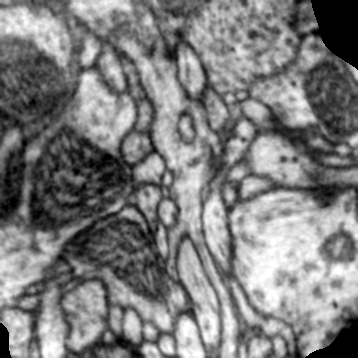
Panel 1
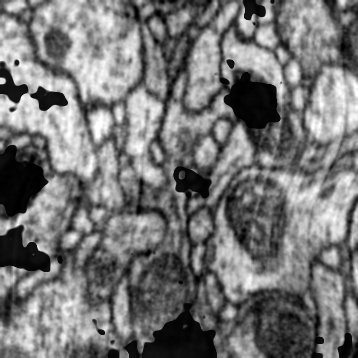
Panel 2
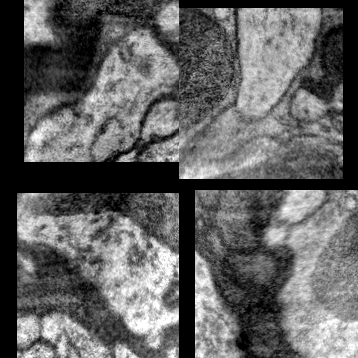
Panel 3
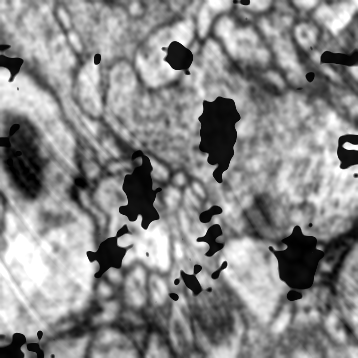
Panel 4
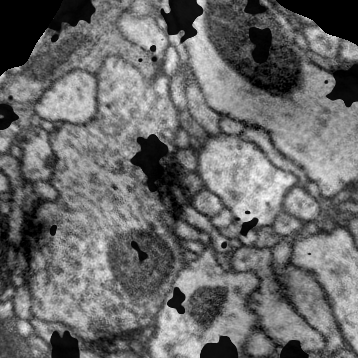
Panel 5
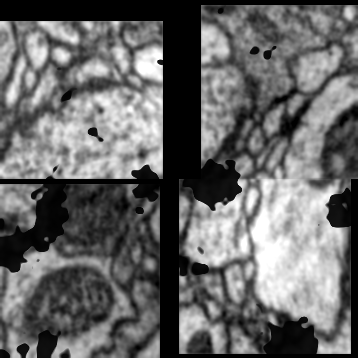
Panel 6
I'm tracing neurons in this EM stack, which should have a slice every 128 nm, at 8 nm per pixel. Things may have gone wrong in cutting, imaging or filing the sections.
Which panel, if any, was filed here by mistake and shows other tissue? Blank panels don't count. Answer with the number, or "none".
3

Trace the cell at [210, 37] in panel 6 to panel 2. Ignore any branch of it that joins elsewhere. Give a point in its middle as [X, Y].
[203, 63]

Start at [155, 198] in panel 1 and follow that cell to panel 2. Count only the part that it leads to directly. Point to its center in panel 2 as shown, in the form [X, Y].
[238, 154]

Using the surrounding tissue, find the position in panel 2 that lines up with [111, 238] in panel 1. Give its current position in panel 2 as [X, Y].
[276, 152]

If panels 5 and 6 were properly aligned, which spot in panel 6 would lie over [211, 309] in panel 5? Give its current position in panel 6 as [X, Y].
[88, 300]

